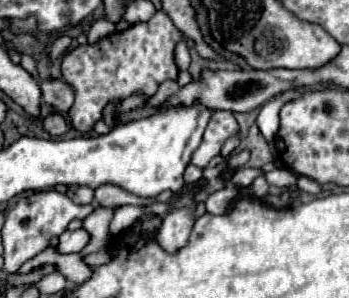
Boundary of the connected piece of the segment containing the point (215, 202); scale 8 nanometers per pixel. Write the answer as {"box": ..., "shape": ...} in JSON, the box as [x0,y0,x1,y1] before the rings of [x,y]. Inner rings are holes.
{"box":[206,188,240,214],"shape":[[[222,188],[222,190],[218,190],[218,192],[208,196],[206,212],[208,214],[226,214],[230,204],[232,204],[232,200],[236,200],[238,196],[240,196],[238,188]]]}

